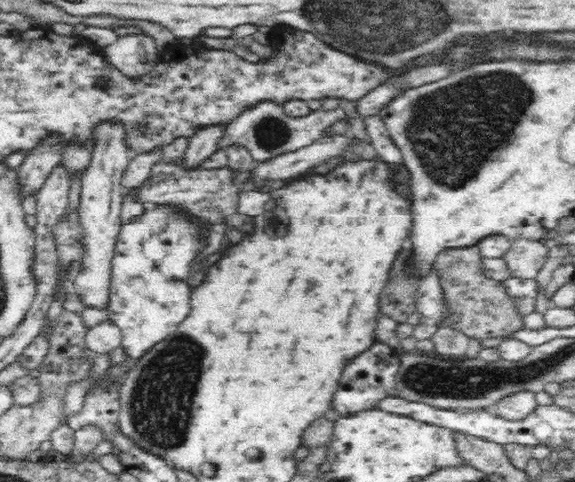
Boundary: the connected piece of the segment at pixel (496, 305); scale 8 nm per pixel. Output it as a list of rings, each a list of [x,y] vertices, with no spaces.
[[[477,245],[468,247],[444,248],[431,266],[439,271],[439,280],[448,302],[452,316],[445,322],[454,326],[466,336],[478,341],[489,338],[510,337],[513,332],[523,328],[523,317],[517,313],[517,307],[507,297],[502,281],[491,280],[482,274],[479,266],[482,256]]]

